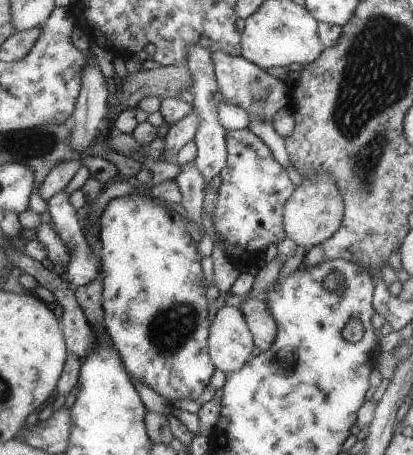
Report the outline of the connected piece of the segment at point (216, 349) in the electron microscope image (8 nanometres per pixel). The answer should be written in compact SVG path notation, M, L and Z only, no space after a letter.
M224 306L219 309L209 327L207 347L215 368L221 369L225 374L237 372L251 357L250 353L254 346L252 332L242 310L235 306Z

